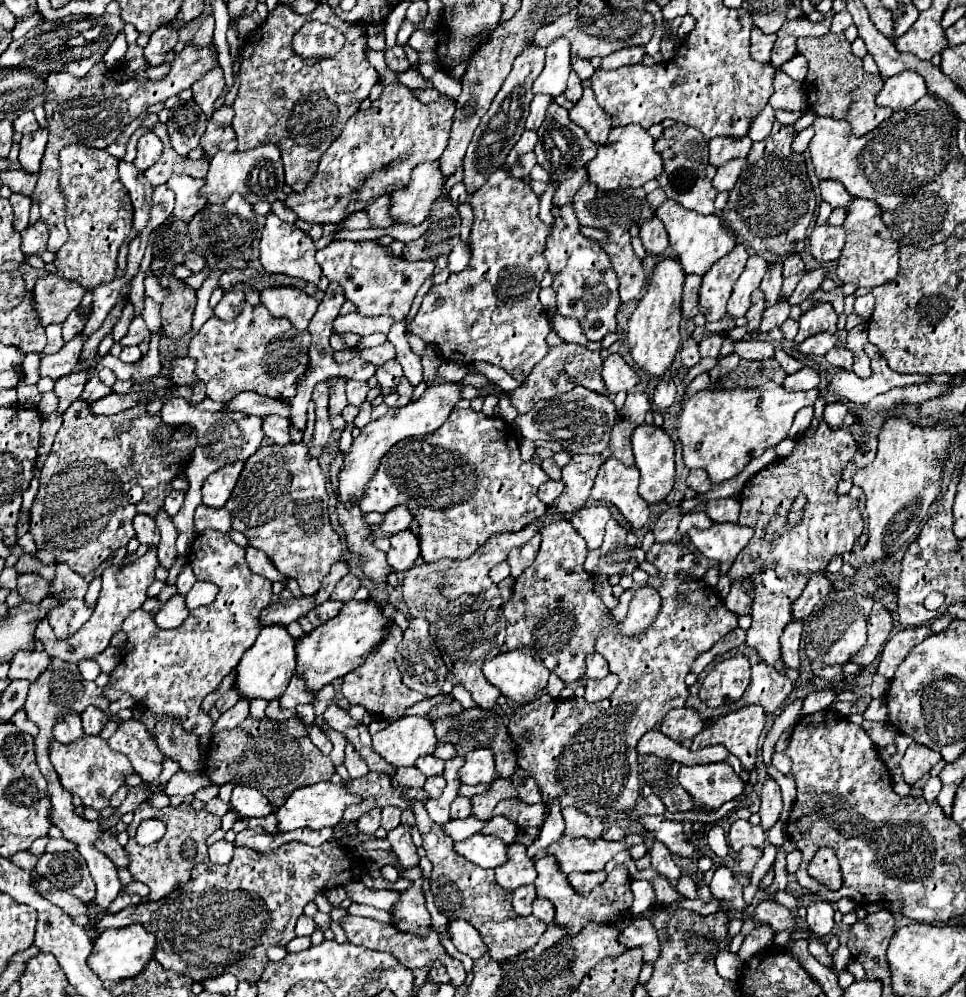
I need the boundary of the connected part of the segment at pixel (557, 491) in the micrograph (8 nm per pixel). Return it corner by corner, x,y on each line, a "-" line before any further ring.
548,480
548,482
544,482
542,486
540,486
540,490
538,490
538,498
546,504
546,506
550,506
560,494
562,494
562,490
564,490
564,482
562,480

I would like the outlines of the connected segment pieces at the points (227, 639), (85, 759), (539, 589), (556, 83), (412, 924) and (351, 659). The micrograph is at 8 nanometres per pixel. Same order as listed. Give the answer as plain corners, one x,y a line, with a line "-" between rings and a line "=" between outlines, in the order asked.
206,530
206,532
198,534
188,558
190,558
190,566
198,580
214,582
218,586
216,600
208,606
190,610
184,624
174,630
162,630
160,626
156,626
152,612
146,612
142,608
134,610
122,624
122,630
126,632
128,642
132,644
132,652
124,654
120,664
110,674
110,682
104,686
104,696
110,702
116,702
122,694
130,694
134,698
136,706
146,708
158,720
172,716
172,718
180,720
180,724
186,732
200,736
200,734
206,734
214,724
208,714
200,714
200,702
206,694
210,694
218,688
222,678
228,676
236,668
242,654
254,644
254,640
262,628
260,612
272,602
272,582
250,572
250,568
244,560
244,550
238,544
234,544
226,534
216,532
216,530
=
84,736
78,742
72,742
72,744
52,742
50,762
54,764
62,786
68,792
78,794
82,798
84,806
94,808
98,812
110,806
110,796
122,786
124,778
134,772
128,758
120,752
110,750
108,742
102,740
100,736
=
560,518
552,520
542,528
542,544
538,550
538,556
530,568
526,568
514,582
512,598
504,606
506,616
506,648
516,650
522,646
532,646
540,658
544,660
544,666
558,674
564,682
572,682
584,676
586,664
584,658
594,652
596,638
600,636
600,630
612,628
612,616
600,596
594,592
594,576
584,570
584,558
588,554
584,538
574,530
574,526
=
558,38
546,48
546,66
532,86
532,94
548,94
552,98
560,96
566,88
570,74
570,42
=
416,880
410,890
402,892
400,902
392,908
392,916
394,916
392,924
398,924
396,926
398,930
408,930
424,936
426,928
430,926
430,912
426,910
421,886
422,882
=
350,600
342,606
340,614
320,626
316,626
312,632
304,634
296,640
296,674
300,674
308,686
308,690
318,692
326,684
330,684
334,678
346,676
356,666
360,666
366,656
372,652
374,646
378,646
382,634
386,628
386,618
378,610
376,602
356,602

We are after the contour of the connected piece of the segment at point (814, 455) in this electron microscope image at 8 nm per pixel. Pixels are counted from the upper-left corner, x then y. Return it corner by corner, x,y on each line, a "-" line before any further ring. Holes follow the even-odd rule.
820,422
818,430
800,440
788,458
776,460
762,468
756,476
752,476
750,486
744,486
740,494
742,510
738,524
752,526
754,536
734,560
730,580
752,576
756,594
750,614
752,626
746,632
746,646
754,648
766,664
774,666
784,676
780,634
792,618
792,602
802,594
808,574
826,570
832,556
850,552
864,530
858,500
836,494
840,474
854,454
856,440
848,428
830,428
826,422
-
800,494
806,496
804,518
798,526
786,528
786,512

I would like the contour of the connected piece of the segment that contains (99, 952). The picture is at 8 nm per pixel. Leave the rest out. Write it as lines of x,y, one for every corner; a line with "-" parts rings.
130,924
126,928
108,928
96,936
92,958
88,958
88,966
92,966
92,972
96,972
102,980
134,978
144,970
144,966
152,958
154,944
156,938
146,932
140,924

